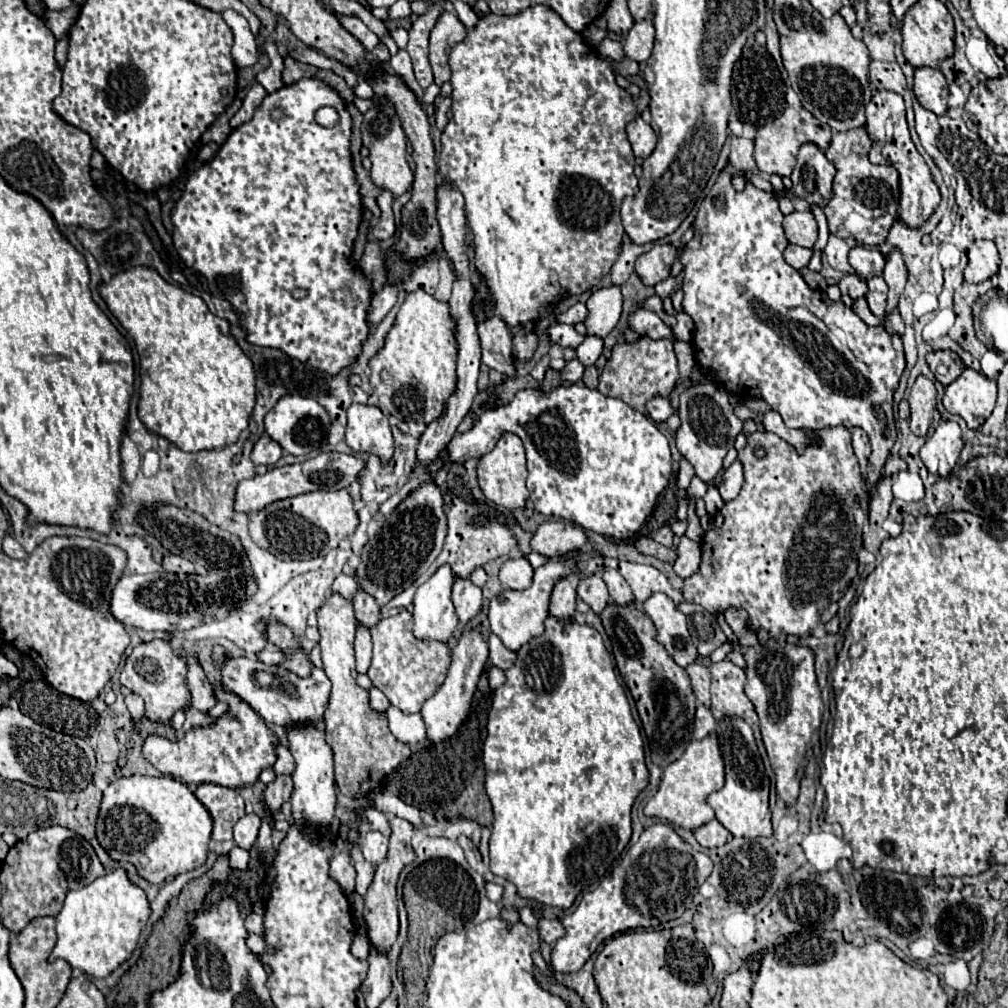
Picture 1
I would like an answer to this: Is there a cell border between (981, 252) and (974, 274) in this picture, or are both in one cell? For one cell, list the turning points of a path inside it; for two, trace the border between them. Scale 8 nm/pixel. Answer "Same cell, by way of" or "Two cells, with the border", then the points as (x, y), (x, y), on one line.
Same cell, by way of (976, 263)

